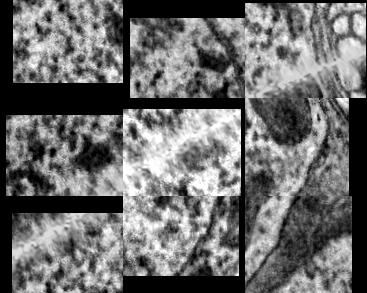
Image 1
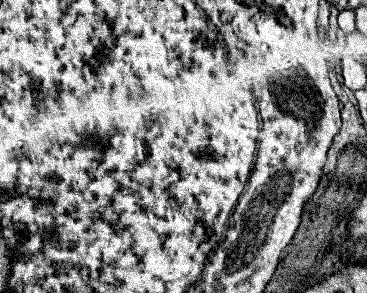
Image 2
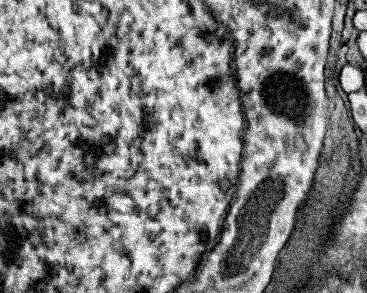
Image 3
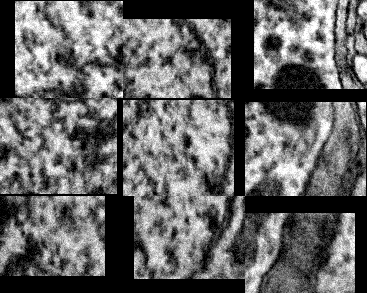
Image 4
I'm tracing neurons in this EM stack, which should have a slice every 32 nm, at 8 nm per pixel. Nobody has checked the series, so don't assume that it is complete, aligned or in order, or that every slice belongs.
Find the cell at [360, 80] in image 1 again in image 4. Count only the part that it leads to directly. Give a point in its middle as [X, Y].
[366, 71]

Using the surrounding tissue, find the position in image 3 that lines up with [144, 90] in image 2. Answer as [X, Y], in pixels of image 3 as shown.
[145, 88]

